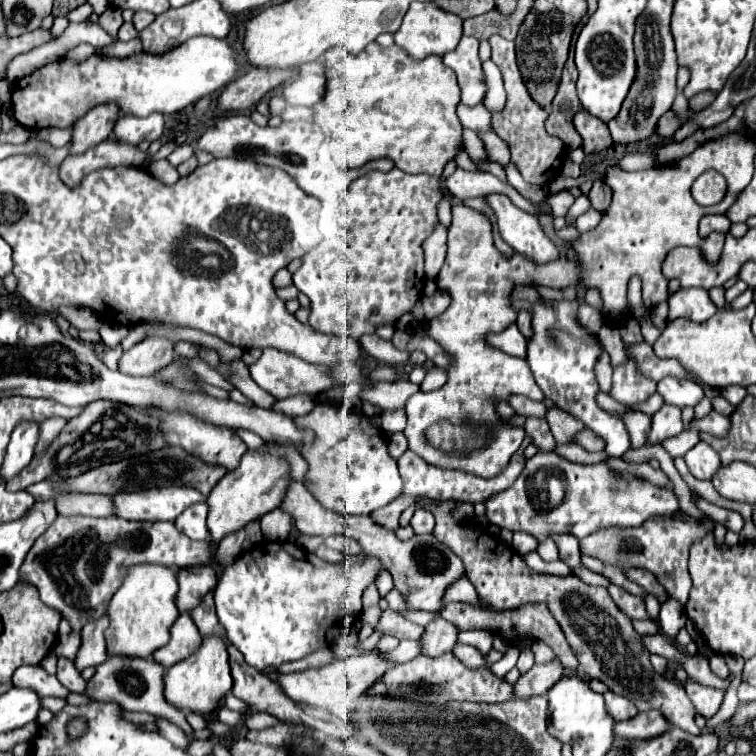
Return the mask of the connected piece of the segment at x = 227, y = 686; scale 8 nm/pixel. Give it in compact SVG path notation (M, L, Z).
M218 636L204 638L204 644L190 658L174 664L164 674L164 696L166 700L184 712L210 714L220 706L220 700L232 690L232 676L228 664L226 644Z

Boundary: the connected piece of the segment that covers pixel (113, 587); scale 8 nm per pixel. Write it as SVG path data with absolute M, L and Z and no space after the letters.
M58 516L56 522L34 542L28 556L20 566L20 582L36 586L40 600L58 610L62 618L66 618L74 632L80 634L82 626L90 620L96 620L106 614L108 602L114 592L122 586L126 570L134 564L162 564L170 568L190 568L212 564L214 554L208 542L188 540L182 532L176 530L174 522L140 522L140 520L124 520L116 516L108 518L92 518L92 516Z

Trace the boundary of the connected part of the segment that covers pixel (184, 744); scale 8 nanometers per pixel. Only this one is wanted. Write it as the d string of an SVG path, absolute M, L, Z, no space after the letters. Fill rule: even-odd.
M158 720L158 732L164 736L164 738L168 738L176 748L182 748L182 750L186 750L188 748L188 738L186 738L186 734L176 726L176 724L172 724L172 722L168 722L168 720Z

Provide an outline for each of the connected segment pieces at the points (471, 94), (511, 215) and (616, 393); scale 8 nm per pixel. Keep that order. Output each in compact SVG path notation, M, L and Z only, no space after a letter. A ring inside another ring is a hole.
M462 36L456 50L442 56L442 62L456 72L458 86L462 90L462 102L476 106L484 100L486 86L482 84L482 66L478 58L478 40Z
M486 194L486 204L492 208L498 232L506 244L534 262L556 260L558 248L544 234L536 216L516 208L504 194Z
M628 358L622 366L614 368L610 396L616 402L624 406L634 406L650 398L654 392L656 384L652 384L652 380L644 380L644 376L636 372L636 364L632 364L632 358Z

